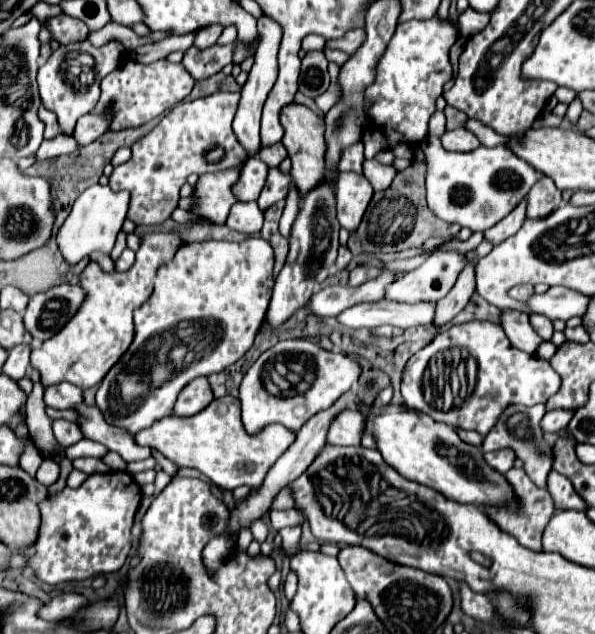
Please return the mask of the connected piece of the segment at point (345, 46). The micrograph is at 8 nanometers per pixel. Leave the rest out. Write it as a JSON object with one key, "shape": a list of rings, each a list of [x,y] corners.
{"shape":[[[352,29],[342,39],[326,41],[326,49],[340,49],[350,55],[352,51],[356,51],[356,47],[360,47],[360,39],[364,39],[364,29]]]}

